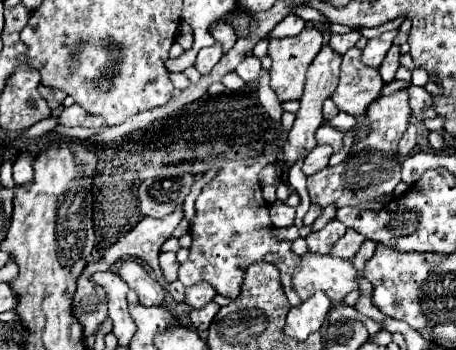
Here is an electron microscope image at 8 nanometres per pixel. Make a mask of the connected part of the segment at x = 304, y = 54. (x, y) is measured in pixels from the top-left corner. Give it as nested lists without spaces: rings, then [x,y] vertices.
[[[315,27],[304,28],[297,37],[285,37],[285,39],[271,39],[269,41],[269,55],[273,59],[271,83],[269,85],[271,85],[271,89],[275,91],[275,95],[281,103],[291,101],[291,99],[301,99],[307,69],[309,69],[311,61],[316,57],[322,46],[323,35]]]

